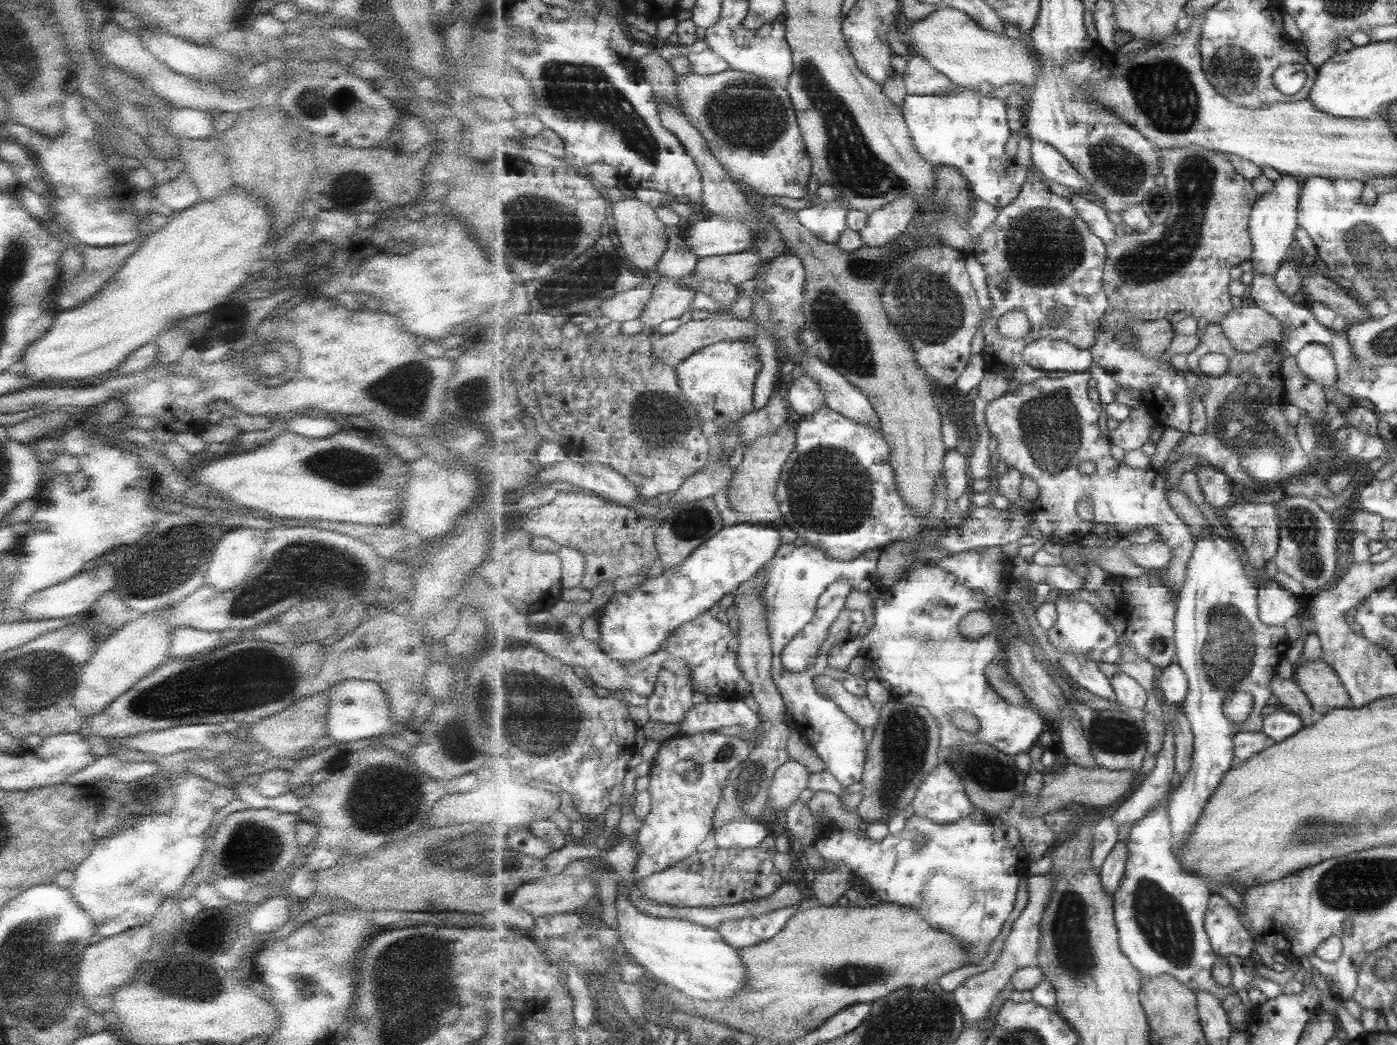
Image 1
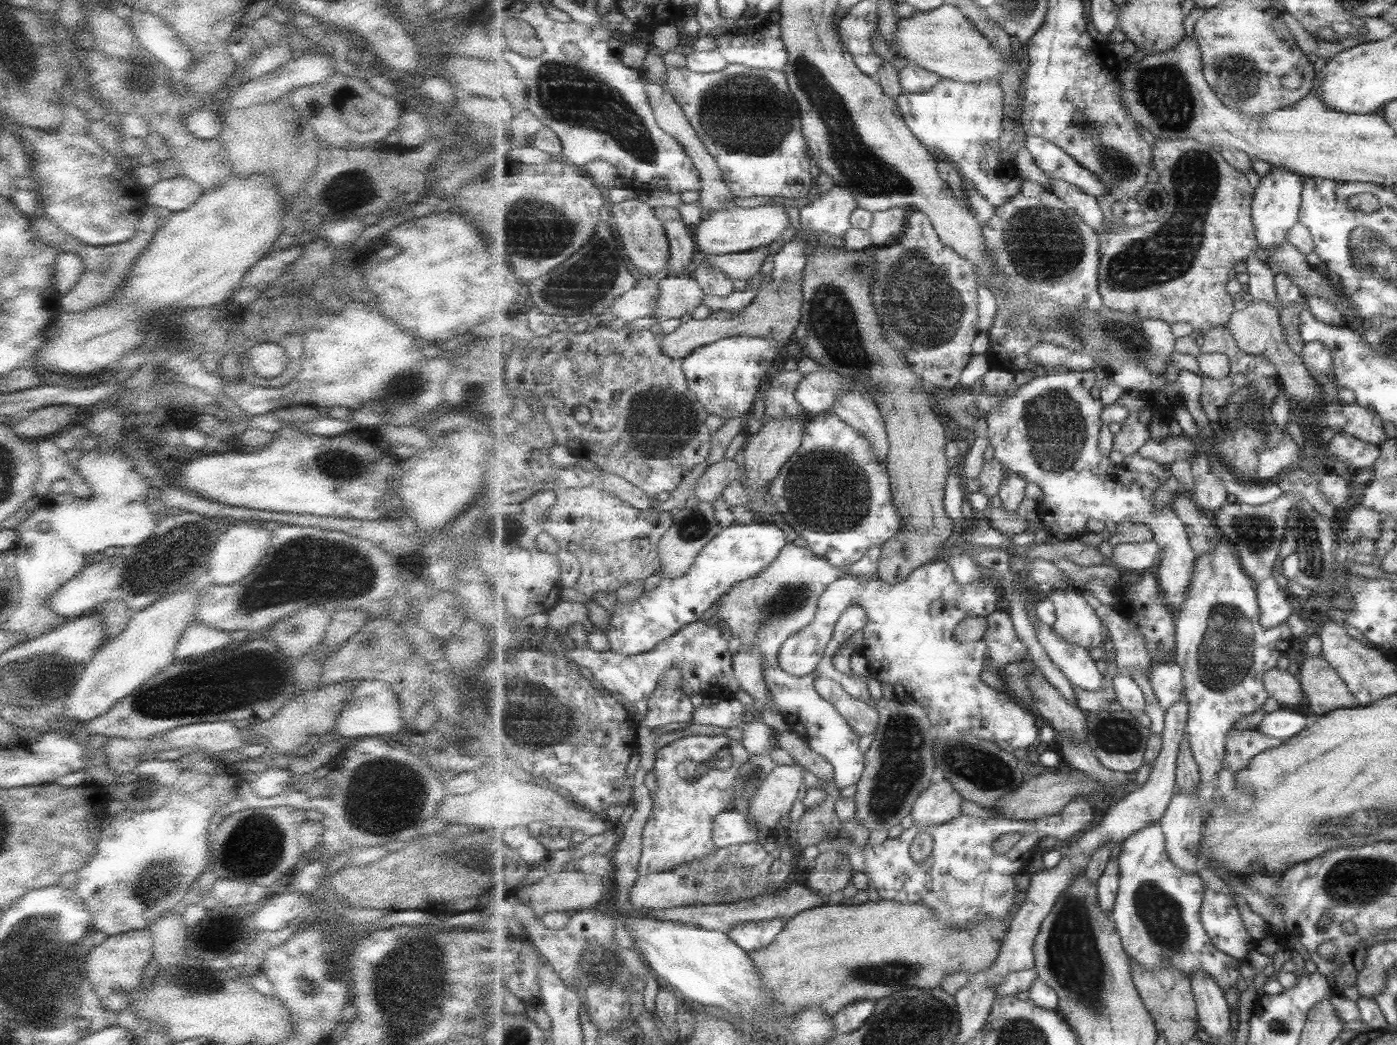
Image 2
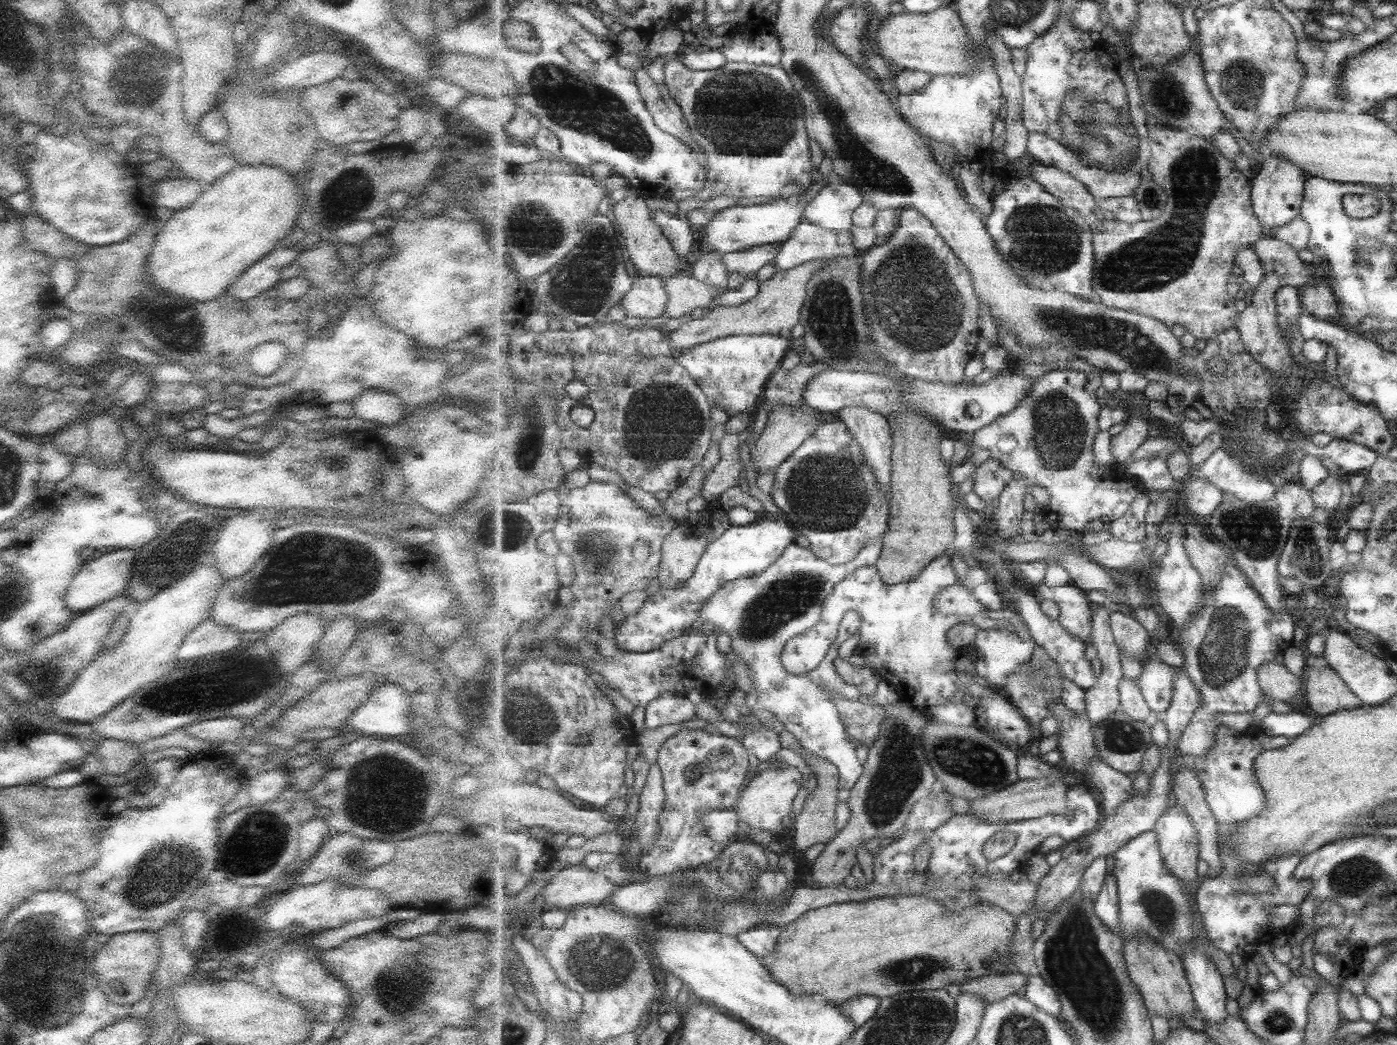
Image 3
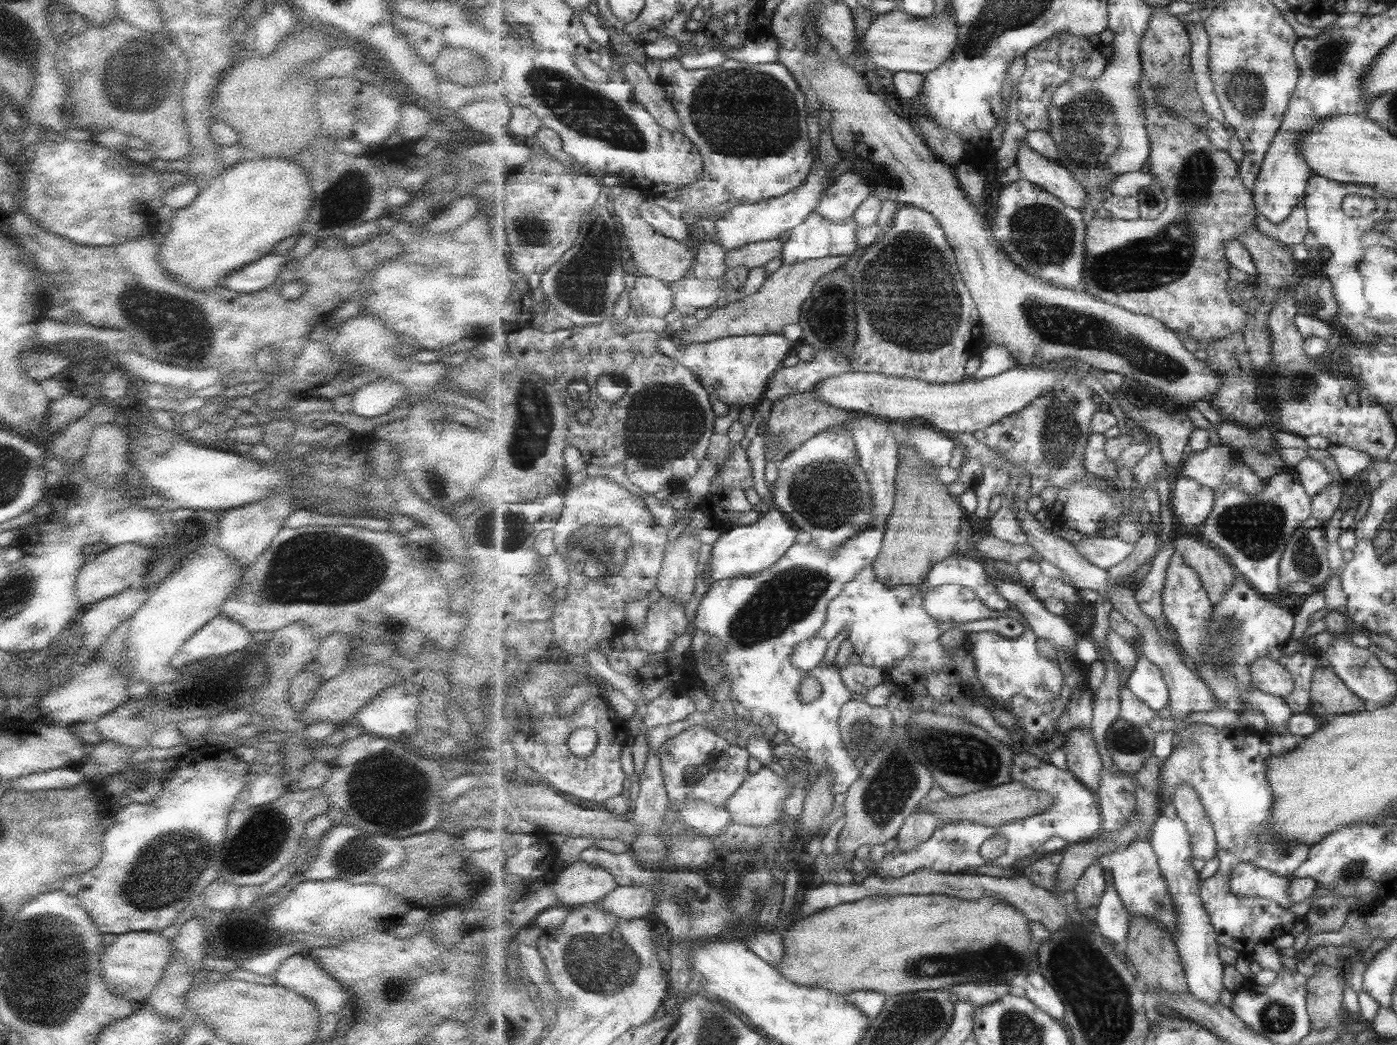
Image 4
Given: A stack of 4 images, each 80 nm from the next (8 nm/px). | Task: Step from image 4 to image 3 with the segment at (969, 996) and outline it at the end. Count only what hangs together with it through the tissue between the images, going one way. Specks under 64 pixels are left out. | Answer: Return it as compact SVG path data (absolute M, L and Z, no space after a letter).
M1019 972L995 974L964 983L960 991L979 997L979 999L983 999L987 1004L993 1004L1009 996L1016 995L1018 990L1025 989L1027 980L1029 980L1029 974Z

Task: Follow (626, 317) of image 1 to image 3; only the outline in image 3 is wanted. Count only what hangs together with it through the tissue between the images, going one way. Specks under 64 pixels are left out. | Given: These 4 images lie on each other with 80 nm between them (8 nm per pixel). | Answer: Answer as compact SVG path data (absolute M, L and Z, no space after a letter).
M634 277L632 289L622 298L626 317L659 318L666 314L669 300L666 282L659 277Z

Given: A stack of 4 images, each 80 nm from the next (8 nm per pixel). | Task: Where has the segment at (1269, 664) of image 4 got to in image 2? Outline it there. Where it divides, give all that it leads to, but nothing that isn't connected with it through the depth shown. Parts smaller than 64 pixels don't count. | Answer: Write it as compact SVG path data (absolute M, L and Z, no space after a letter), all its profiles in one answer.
M1277 667L1272 668L1264 674L1264 685L1271 698L1274 698L1280 707L1289 708L1290 710L1297 710L1306 700L1300 678L1298 675L1291 674L1286 670Z

